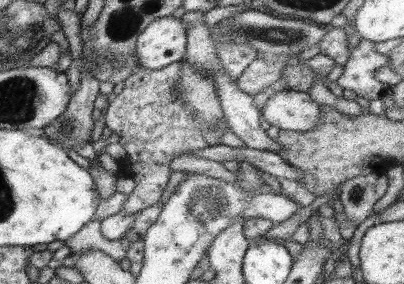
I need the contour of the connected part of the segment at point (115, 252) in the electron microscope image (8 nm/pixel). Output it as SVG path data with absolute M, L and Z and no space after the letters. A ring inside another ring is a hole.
M96 220L84 224L72 238L64 240L64 244L70 250L88 250L88 248L94 248L98 252L108 254L116 262L126 258L126 246L120 240L106 240L106 238L102 238L100 236L100 222L96 222Z

